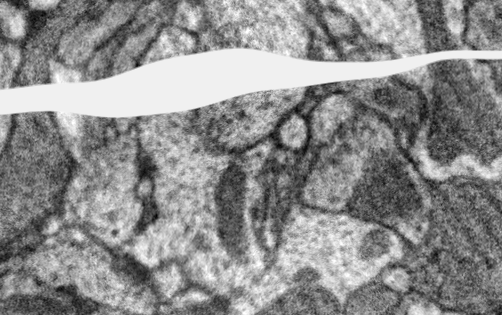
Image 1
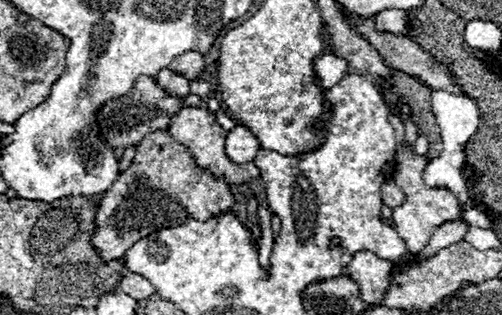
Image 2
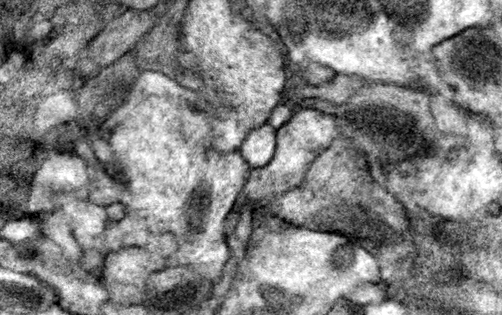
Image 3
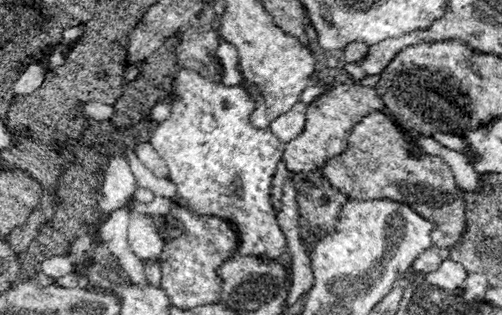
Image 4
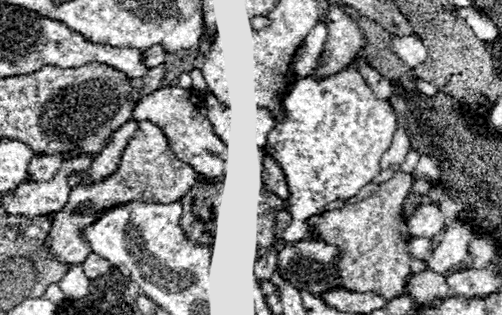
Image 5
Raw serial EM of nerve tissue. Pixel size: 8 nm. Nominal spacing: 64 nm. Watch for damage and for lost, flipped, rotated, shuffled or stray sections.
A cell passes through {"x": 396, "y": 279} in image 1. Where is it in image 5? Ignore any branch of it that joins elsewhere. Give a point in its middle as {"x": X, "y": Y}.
{"x": 94, "y": 266}

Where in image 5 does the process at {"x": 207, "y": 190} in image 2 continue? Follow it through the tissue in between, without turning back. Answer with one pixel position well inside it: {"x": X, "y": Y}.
{"x": 150, "y": 174}

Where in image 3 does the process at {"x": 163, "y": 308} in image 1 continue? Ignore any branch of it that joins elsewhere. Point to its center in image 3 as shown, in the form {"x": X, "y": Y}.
{"x": 171, "y": 291}

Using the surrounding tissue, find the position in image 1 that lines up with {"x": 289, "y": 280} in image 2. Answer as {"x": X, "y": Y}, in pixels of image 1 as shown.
{"x": 247, "y": 277}

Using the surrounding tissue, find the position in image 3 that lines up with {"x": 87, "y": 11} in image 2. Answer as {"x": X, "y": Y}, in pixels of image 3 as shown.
{"x": 417, "y": 19}

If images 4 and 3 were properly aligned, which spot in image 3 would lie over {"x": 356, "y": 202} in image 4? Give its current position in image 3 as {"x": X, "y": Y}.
{"x": 307, "y": 232}

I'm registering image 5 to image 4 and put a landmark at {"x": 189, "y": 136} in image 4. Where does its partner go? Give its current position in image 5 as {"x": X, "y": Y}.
{"x": 365, "y": 120}

